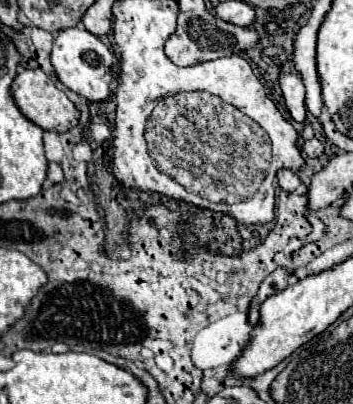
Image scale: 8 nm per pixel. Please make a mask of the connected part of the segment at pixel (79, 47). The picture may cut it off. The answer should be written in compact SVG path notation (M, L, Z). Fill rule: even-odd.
M82 26L66 28L56 32L56 42L52 50L52 64L56 70L58 80L78 96L84 96L88 102L104 102L110 96L110 82L112 82L112 62L114 54L108 46L94 34L90 34Z

